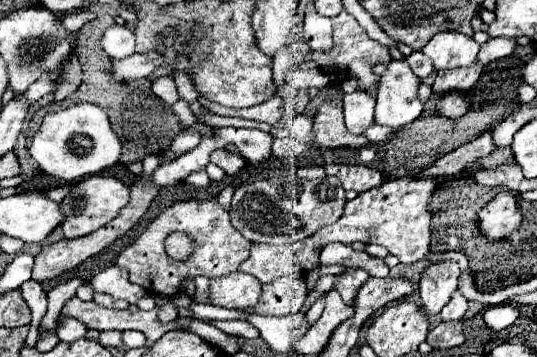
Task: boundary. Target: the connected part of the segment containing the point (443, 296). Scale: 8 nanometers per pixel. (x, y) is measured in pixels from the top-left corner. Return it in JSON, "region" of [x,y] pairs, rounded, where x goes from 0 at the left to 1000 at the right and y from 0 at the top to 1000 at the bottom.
{"region":[[[825,731],[825,737],[803,737],[780,793],[784,815],[784,860],[795,882],[814,882],[821,866],[836,849],[840,821],[851,810],[851,776],[855,776],[855,748],[844,731]]]}

